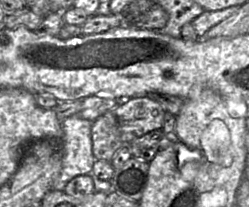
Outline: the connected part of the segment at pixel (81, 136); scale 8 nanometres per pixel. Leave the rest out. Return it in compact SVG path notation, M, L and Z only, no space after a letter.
M73 115L62 120L63 127L63 158L62 167L52 183L52 190L64 191L67 183L78 175L92 174L95 157L92 151L92 122Z

